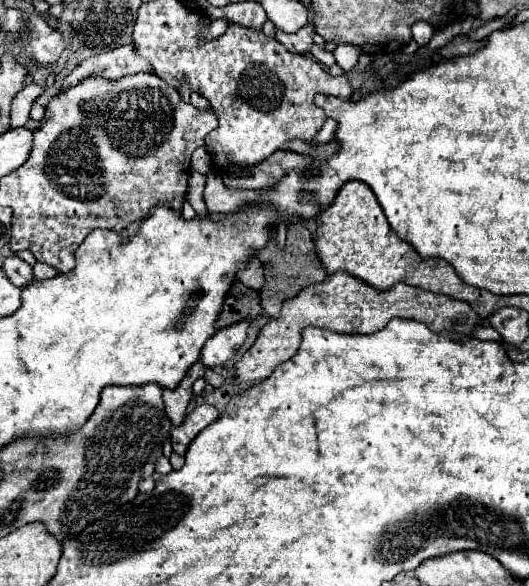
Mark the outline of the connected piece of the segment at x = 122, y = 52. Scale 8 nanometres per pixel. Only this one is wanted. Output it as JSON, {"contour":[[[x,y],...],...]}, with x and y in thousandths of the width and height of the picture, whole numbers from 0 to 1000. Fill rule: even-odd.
{"contour":[[[233,77],[221,80],[206,90],[191,90],[191,94],[176,94],[161,104],[153,104],[123,135],[119,145],[112,152],[112,159],[127,155],[130,148],[142,148],[146,142],[168,135],[168,131],[198,131],[198,135],[229,135],[251,125],[267,125],[278,121],[285,125],[289,118],[282,114],[282,104],[251,94],[251,80],[248,77]]]}

